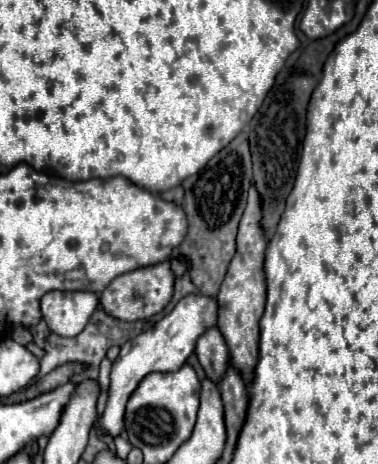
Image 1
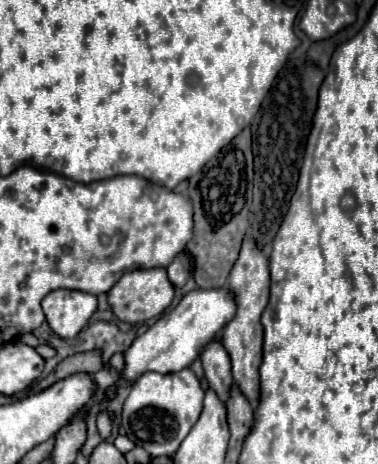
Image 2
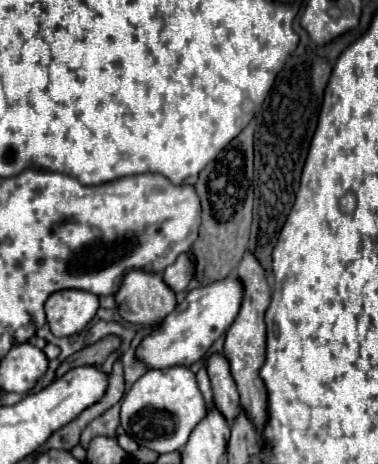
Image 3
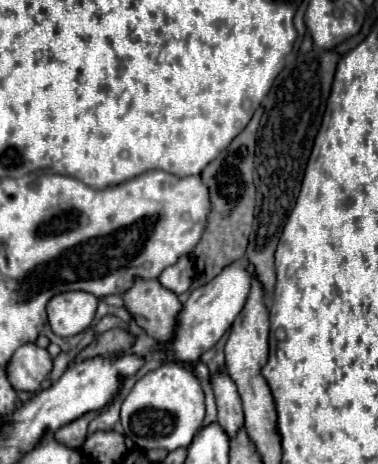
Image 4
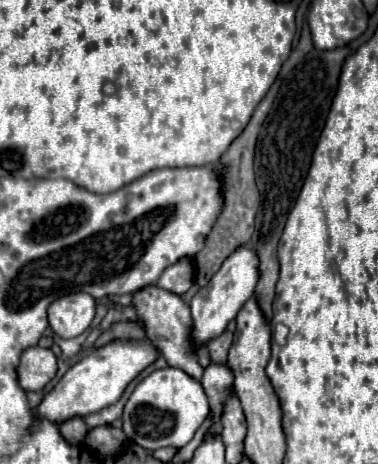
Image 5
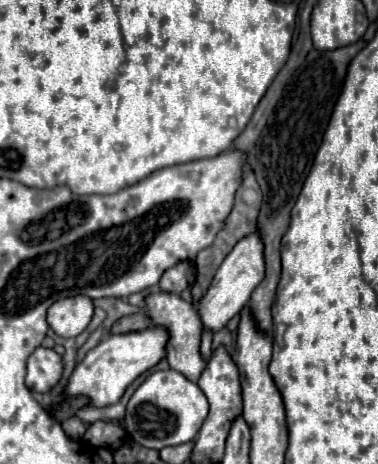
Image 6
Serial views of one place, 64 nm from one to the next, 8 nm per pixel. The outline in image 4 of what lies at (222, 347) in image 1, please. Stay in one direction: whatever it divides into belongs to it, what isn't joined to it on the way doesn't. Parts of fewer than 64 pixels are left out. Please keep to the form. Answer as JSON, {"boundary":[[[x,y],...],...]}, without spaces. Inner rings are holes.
{"boundary":[[[222,370],[212,374],[212,388],[216,396],[218,406],[218,424],[224,428],[226,436],[232,440],[240,428],[244,428],[244,414],[242,414],[242,402],[236,390],[236,384],[230,380],[230,376]]]}

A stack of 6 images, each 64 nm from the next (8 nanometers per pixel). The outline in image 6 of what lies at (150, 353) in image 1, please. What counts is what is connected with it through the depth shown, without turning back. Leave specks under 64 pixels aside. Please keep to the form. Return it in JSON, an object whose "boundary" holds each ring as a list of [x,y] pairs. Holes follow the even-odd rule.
{"boundary":[[[258,230],[252,232],[250,236],[242,238],[232,252],[224,258],[224,262],[220,264],[206,296],[202,298],[202,302],[198,304],[198,312],[200,318],[204,322],[204,328],[208,330],[222,330],[226,326],[226,322],[236,316],[250,300],[250,294],[254,292],[254,288],[264,280],[264,244],[260,244],[260,234]]]}

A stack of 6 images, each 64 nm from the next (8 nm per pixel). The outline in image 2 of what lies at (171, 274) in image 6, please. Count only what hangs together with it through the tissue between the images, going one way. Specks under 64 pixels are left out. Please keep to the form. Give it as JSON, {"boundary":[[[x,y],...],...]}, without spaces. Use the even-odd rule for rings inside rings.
{"boundary":[[[186,252],[178,254],[174,258],[174,262],[166,268],[166,272],[168,272],[168,280],[174,284],[174,288],[182,288],[186,284],[186,280],[190,278],[190,274],[192,274],[192,260],[190,260],[190,256]]]}

